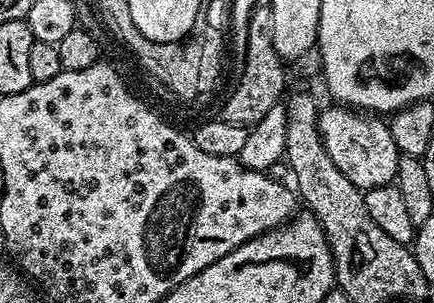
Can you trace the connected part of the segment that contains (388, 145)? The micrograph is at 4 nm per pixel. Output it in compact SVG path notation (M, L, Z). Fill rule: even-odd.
M348 105L342 106L346 107L328 107L325 111L323 108L318 115L320 139L330 160L358 188L381 187L383 183L392 183L399 169L402 152L394 145L387 122L375 114L359 115L356 112L359 110Z

